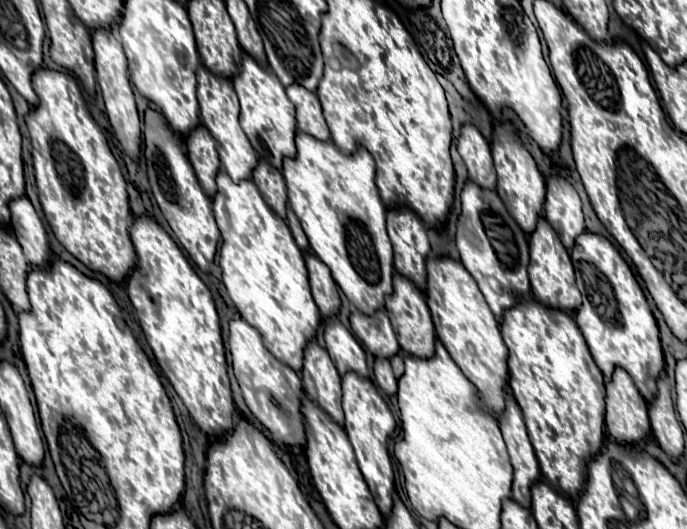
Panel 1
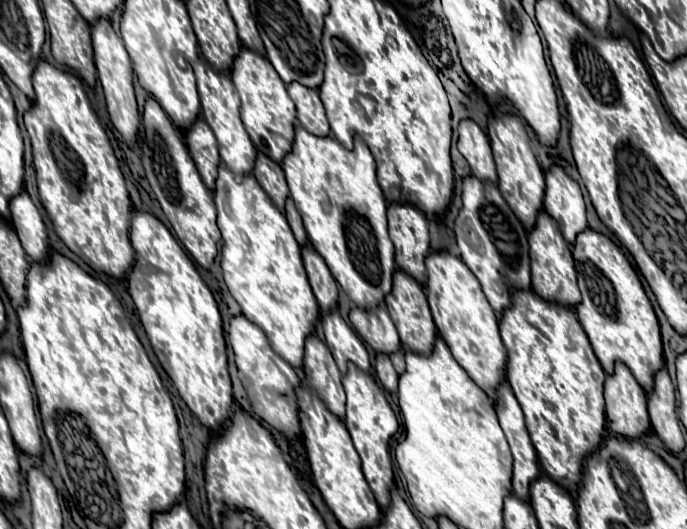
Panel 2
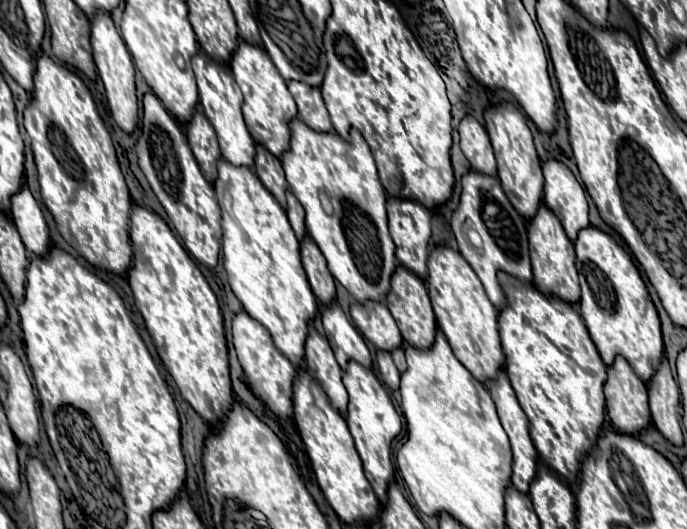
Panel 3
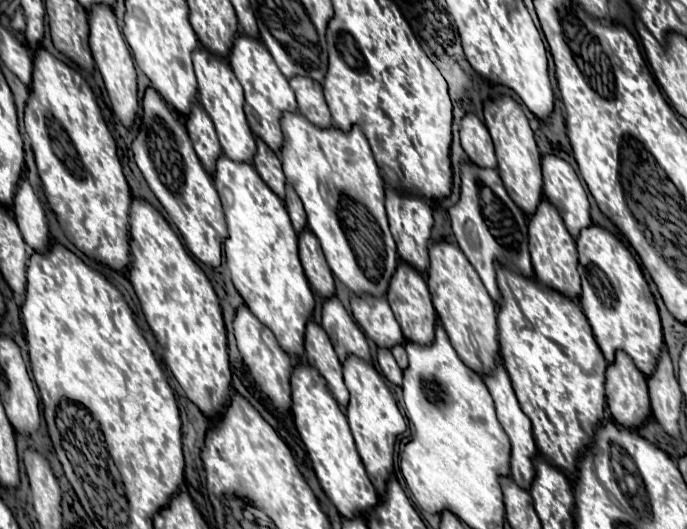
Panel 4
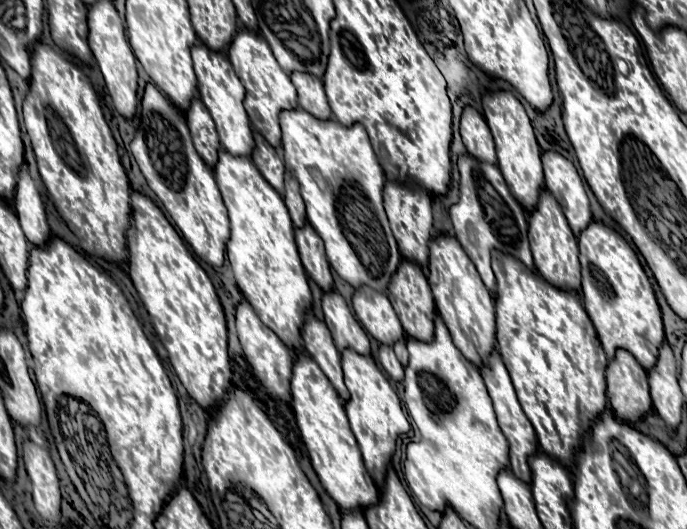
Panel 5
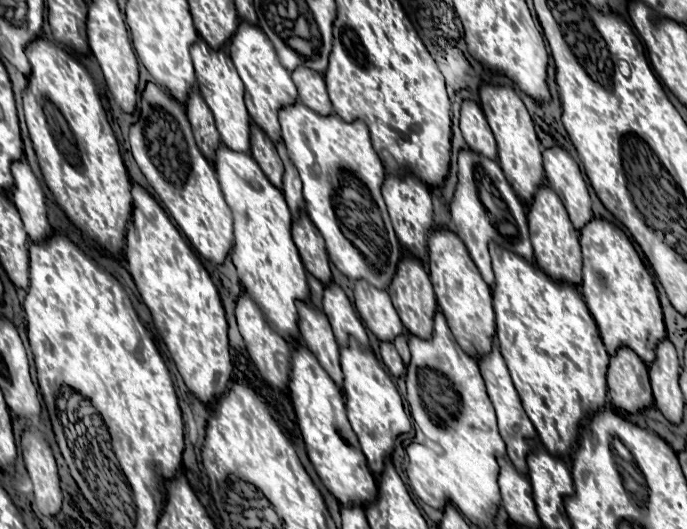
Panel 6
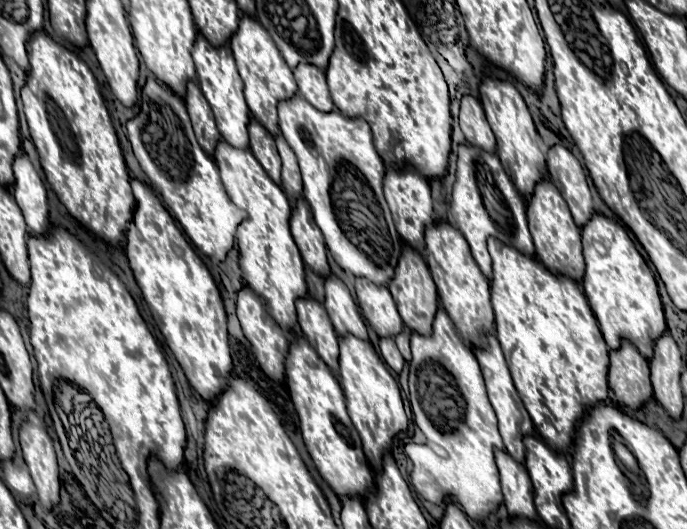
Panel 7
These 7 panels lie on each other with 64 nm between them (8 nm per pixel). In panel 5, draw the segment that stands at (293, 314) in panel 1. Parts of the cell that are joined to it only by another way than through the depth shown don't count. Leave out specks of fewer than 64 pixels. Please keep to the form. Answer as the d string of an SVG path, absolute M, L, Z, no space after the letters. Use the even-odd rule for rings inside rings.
M220 150L214 172L230 216L232 236L228 240L228 260L238 288L254 306L260 320L274 330L288 348L300 350L300 328L304 322L304 310L312 304L312 294L296 250L288 208L248 156L232 156L226 150Z

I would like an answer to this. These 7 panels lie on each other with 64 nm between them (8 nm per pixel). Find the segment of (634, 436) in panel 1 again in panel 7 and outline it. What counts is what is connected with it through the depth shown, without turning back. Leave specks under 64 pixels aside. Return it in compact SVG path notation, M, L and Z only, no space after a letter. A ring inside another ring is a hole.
M622 340L622 346L610 352L608 382L616 402L632 410L652 398L648 358L644 358L630 340Z

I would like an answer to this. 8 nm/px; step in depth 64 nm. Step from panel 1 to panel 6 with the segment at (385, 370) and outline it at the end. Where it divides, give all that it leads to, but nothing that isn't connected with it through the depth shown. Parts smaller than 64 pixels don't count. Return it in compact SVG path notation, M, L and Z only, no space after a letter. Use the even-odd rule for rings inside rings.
M380 342L380 356L382 356L382 362L388 366L388 370L396 378L404 374L404 362L398 356L398 352L396 352L396 348L394 348L392 342Z

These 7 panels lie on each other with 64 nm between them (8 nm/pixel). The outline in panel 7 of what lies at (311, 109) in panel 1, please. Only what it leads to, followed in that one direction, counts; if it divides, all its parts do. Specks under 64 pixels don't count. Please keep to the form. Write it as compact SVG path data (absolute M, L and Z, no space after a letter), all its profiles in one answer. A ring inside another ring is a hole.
M298 64L294 68L294 78L298 82L298 94L306 98L314 108L322 112L334 110L324 68L314 68L314 64Z

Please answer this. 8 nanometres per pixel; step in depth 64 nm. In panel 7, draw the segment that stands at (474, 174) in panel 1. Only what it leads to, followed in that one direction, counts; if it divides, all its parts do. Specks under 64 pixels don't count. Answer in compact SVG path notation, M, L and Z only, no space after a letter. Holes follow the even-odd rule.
M464 96L460 106L460 128L466 136L466 140L474 146L480 146L486 152L496 150L494 134L486 122L482 104L474 96Z

